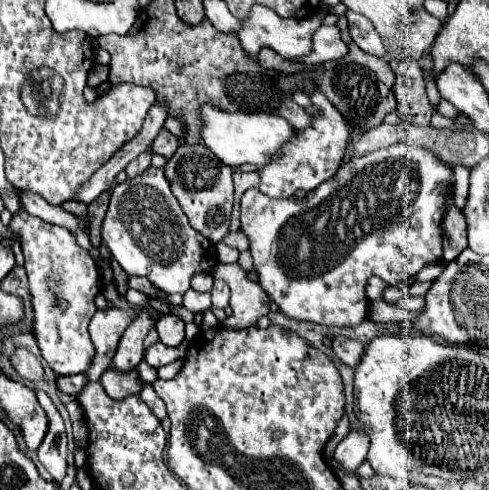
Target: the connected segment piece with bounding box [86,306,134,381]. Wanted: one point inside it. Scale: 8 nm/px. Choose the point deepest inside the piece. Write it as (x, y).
(106, 327)

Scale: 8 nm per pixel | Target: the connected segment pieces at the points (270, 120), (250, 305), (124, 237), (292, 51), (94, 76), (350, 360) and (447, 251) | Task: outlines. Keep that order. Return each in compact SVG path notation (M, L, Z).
M202 104L200 106L200 140L204 146L208 146L224 164L230 168L242 166L242 164L254 164L256 168L262 168L272 154L278 152L278 148L292 138L294 128L276 114L266 112L226 112L218 110L216 106Z
M218 264L212 272L214 278L224 278L232 290L230 308L232 316L224 320L226 328L248 328L256 326L260 316L270 312L268 294L258 282L252 282L238 264Z
M154 166L138 178L128 178L112 186L108 212L102 222L102 240L126 274L144 276L166 294L184 294L194 274L212 272L218 262L210 252L210 248L214 250L210 240L190 226L170 190L164 170Z
M254 6L250 16L242 20L242 30L238 32L238 40L248 56L256 56L260 48L268 46L282 58L302 58L310 54L310 38L314 36L314 30L320 28L320 24L322 24L320 14L314 14L314 18L280 18L266 6Z
M101 64L94 65L89 73L90 75L88 76L88 78L91 78L91 81L89 80L88 82L88 86L97 87L102 82L106 81L109 75L109 69L110 67L108 64L107 65L101 65Z
M338 336L334 338L332 342L332 348L334 348L334 354L348 366L358 366L358 362L362 360L364 356L364 344L358 342L358 340L352 340L352 338L346 338L346 336Z
M448 202L448 210L444 216L444 262L452 262L464 248L466 242L466 220L464 214L454 206L454 202Z

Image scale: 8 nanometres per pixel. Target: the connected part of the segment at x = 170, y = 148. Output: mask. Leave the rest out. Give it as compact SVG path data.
M162 128L162 130L158 132L158 136L154 138L150 150L152 150L154 154L160 154L160 156L164 156L164 158L170 158L170 156L176 152L176 148L178 148L178 140L176 140L166 128Z

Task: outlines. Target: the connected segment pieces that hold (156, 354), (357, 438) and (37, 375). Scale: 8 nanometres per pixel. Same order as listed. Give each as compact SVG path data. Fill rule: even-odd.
M156 342L154 346L150 346L150 350L146 350L144 360L146 360L150 366L160 368L160 366L164 366L164 364L174 362L176 358L180 358L180 356L184 356L184 354L186 354L186 348L184 348L184 346L170 348L170 346L162 344L162 342Z
M348 430L348 434L338 442L338 446L334 450L334 458L344 468L356 472L358 464L362 464L366 460L368 444L370 444L370 438L364 432Z
M20 348L16 350L16 354L12 356L12 364L16 368L16 372L24 378L24 380L30 380L30 382L36 382L42 378L42 366L38 362L38 358L34 354L30 354L28 350Z

